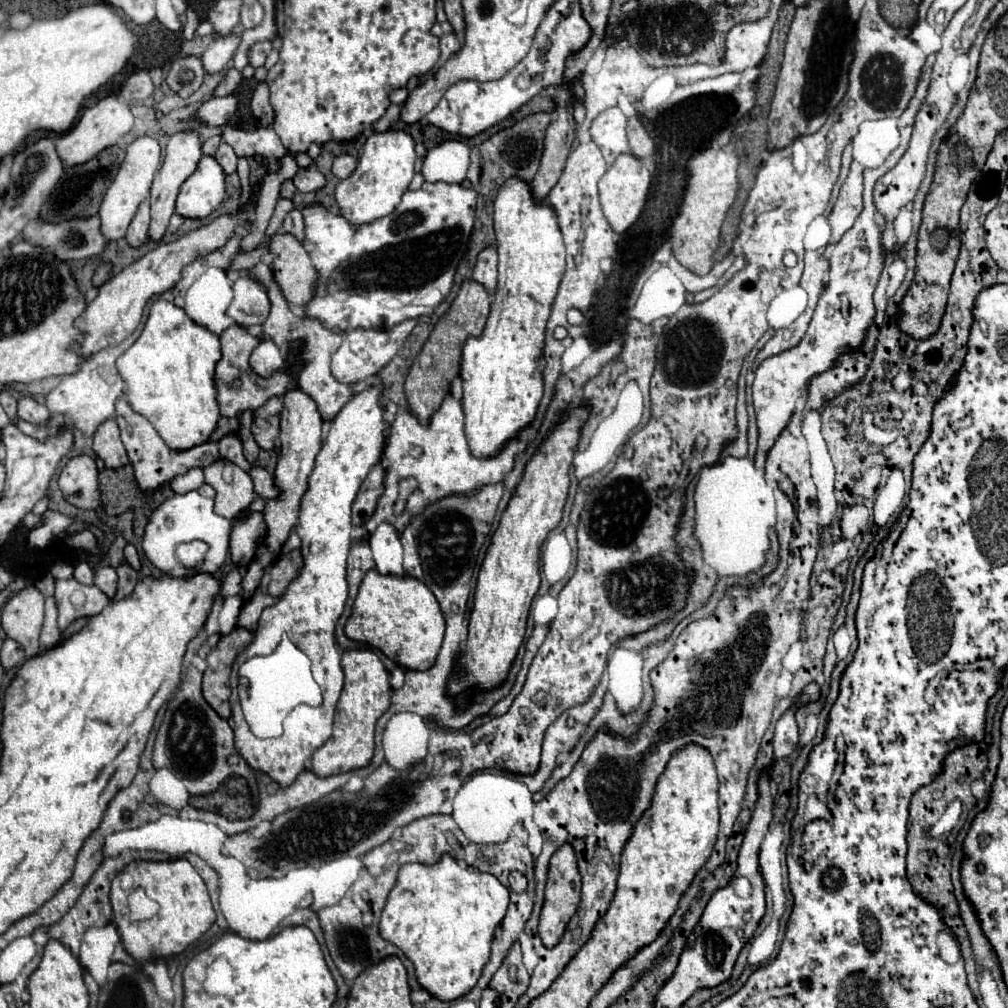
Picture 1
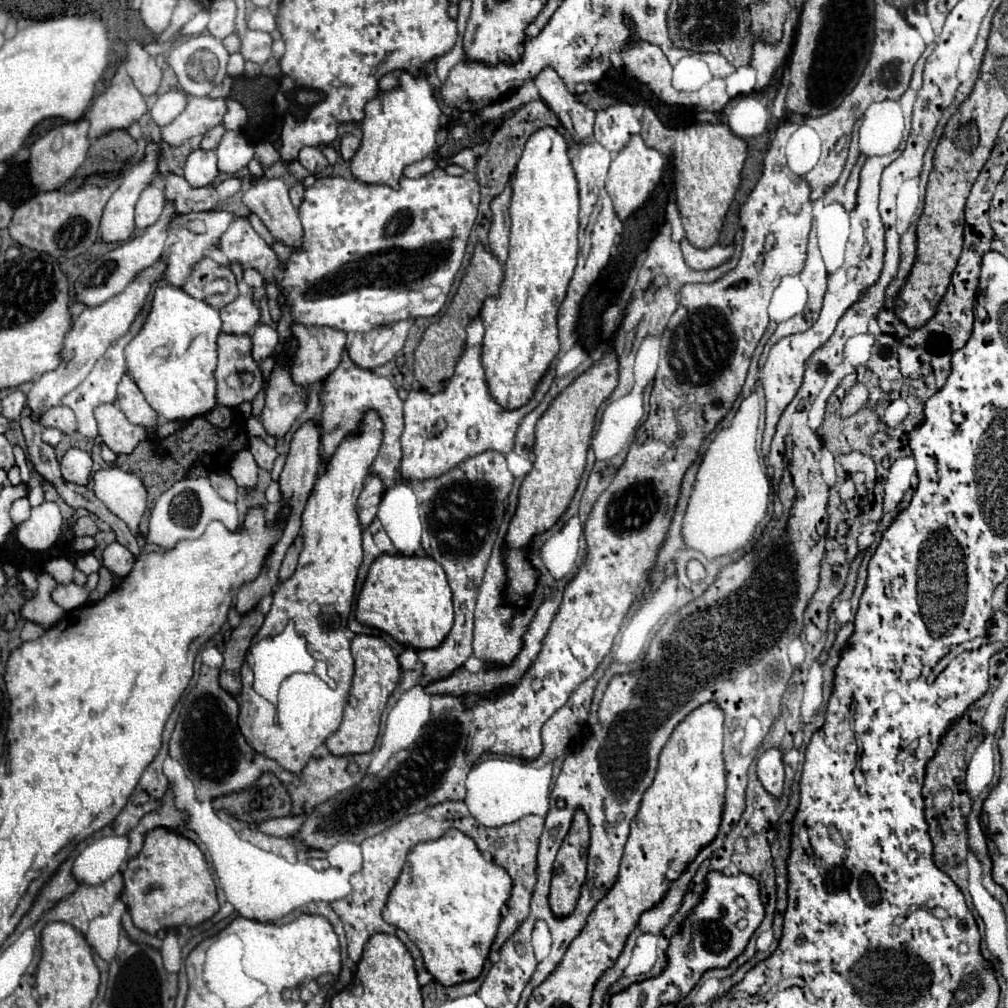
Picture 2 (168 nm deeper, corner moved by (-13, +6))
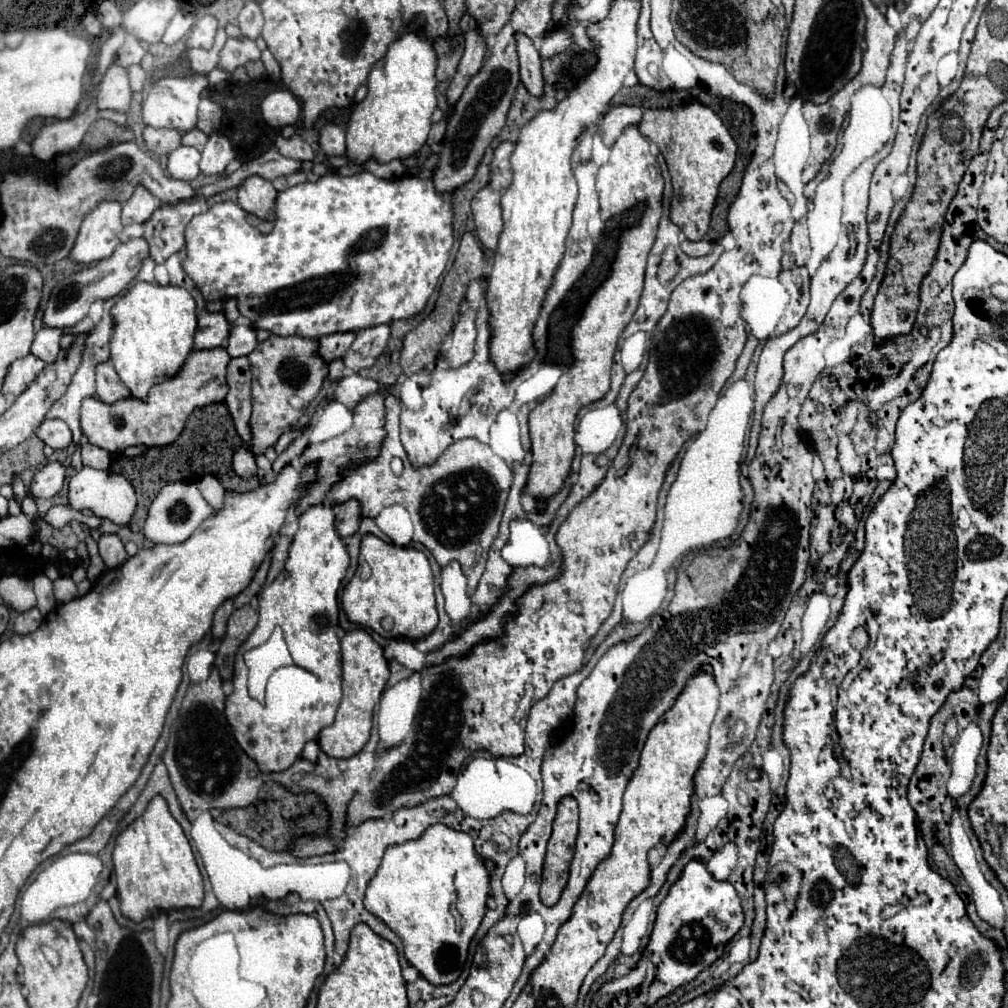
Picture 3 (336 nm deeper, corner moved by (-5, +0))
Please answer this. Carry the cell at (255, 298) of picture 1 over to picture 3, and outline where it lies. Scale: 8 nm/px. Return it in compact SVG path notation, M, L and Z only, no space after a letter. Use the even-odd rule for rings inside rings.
M224 312L202 314L198 318L198 332L196 332L196 340L194 340L194 350L224 346L226 338L230 336L230 326L232 324L226 320Z

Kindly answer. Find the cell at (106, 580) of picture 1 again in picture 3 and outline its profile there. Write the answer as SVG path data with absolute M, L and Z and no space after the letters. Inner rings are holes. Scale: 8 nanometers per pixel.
M102 534L102 538L98 540L98 550L106 568L118 568L128 560L124 544L116 534Z

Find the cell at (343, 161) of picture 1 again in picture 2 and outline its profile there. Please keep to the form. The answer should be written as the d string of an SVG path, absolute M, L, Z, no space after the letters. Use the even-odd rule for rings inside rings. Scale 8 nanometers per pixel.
M344 134L342 140L340 140L340 154L344 160L350 160L354 156L354 152L358 150L358 144L360 144L360 138L354 136L354 134Z

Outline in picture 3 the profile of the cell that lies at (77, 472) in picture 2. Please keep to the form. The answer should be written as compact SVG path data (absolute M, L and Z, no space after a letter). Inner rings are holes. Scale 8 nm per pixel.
M52 460L42 470L36 472L32 482L32 496L52 498L56 492L60 492L60 488L64 486L64 480L66 480L66 466Z

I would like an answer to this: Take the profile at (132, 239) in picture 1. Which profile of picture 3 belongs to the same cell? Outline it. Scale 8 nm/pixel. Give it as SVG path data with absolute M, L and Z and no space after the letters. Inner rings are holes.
M142 186L136 188L132 198L122 206L122 224L144 224L158 208L156 198Z

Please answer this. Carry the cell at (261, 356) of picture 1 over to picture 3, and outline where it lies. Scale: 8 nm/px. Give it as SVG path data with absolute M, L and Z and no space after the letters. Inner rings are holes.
M232 326L228 346L226 346L226 350L232 358L248 356L250 352L256 350L256 346L258 346L258 338L256 338L256 330L252 326Z

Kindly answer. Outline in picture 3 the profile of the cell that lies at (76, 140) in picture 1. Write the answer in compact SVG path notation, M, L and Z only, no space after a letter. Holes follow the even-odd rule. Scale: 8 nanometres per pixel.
M110 66L96 96L98 110L128 112L132 102L132 90L128 86L128 74L122 66Z

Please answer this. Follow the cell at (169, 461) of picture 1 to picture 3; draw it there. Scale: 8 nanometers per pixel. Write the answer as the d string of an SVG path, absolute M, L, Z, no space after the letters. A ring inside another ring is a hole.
M104 362L96 368L96 394L106 404L114 404L122 398L130 398L130 390L118 378L112 362Z

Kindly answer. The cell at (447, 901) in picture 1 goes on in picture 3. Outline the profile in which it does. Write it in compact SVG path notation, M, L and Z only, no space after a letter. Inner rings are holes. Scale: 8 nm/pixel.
M444 824L430 826L418 840L390 846L384 852L378 874L370 880L364 906L376 918L380 918L404 944L404 956L418 972L434 986L444 986L456 982L464 970L468 958L468 946L482 924L486 914L486 902L490 896L490 874L484 862L476 856L472 838L464 832L452 830ZM450 904L456 904L460 920L452 920Z

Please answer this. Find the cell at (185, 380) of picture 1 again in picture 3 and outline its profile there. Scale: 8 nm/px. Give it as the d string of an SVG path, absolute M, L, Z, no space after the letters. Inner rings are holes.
M136 282L128 294L116 302L112 316L116 324L110 342L110 360L132 396L142 400L150 392L152 384L178 374L182 362L192 352L198 326L196 302L184 288Z

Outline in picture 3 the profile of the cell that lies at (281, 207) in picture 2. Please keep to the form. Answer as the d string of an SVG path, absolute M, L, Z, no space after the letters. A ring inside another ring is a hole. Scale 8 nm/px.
M252 176L244 182L244 186L238 188L238 204L248 212L258 216L260 220L272 220L276 218L276 196L272 182Z

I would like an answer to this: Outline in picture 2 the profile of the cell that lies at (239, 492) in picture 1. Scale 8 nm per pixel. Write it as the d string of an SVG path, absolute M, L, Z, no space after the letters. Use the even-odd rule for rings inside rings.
M242 450L236 454L236 458L232 460L230 464L230 476L236 480L238 486L244 486L244 488L250 488L256 484L256 478L258 478L258 464L254 462L252 454L248 450Z

